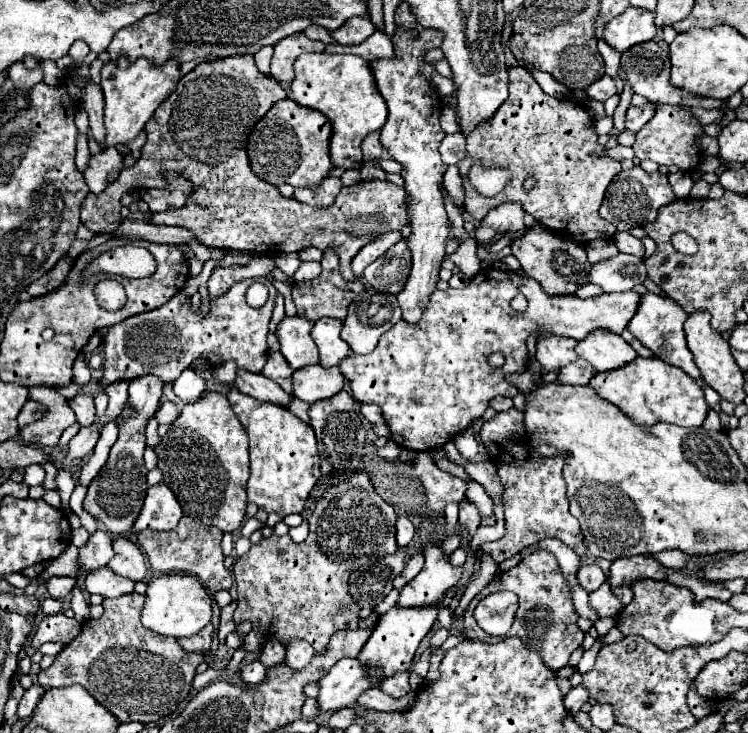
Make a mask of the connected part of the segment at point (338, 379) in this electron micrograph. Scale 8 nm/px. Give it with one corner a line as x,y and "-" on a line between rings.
315,364
299,368
293,374
293,396
309,404
323,398
331,398
333,394
341,392
343,386
345,378
337,366
325,368
321,364

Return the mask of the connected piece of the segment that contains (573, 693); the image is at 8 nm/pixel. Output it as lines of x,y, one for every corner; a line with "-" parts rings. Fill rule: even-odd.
579,684
579,686
575,686
575,688
571,688
567,692
567,696
565,696
565,708
575,716
587,700
589,700
589,692
587,692
587,688
583,684

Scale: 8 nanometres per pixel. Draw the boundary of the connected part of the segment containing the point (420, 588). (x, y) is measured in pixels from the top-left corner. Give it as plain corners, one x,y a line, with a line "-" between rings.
439,544
425,548
425,566
423,570
399,592
399,608
423,608
437,606
447,592
459,582
463,568
449,564
449,558
443,556

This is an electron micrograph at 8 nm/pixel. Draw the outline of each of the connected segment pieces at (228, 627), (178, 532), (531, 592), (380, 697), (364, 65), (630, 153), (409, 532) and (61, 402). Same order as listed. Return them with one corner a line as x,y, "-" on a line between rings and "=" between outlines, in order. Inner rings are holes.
235,600
221,610
221,626
219,626
219,640
221,640
221,644
225,642
227,634
235,632
235,622
233,622
233,612
235,610
237,610
237,602
=
183,516
179,524
169,532
157,530
141,530
137,532
137,544
149,558
149,564
159,574
193,574
201,580
209,594
217,594
219,590
229,590
233,584
233,574
223,566
223,552
221,552
221,530
219,528
205,528
203,524
195,524
191,516
=
533,552
533,556
525,556
515,568
511,568
507,572
499,572
471,600
471,604
463,616
465,638
477,640
477,642
487,642
487,634
473,620
473,610
481,598
485,598
491,592
499,592
499,590
511,590
519,596
519,610
517,610
515,622
513,622
511,630
507,632
507,636
519,636
523,640
523,644
529,650
537,652
545,660
545,666
553,672
567,666
571,652
581,646
585,634
577,626
577,612
573,608
573,602
569,600
569,588
565,588
565,578
561,576
561,568
557,568
557,560
553,556
549,556
549,552
=
373,688
373,690
363,692
359,696
357,704
371,708
371,710
377,710
377,712
405,712
415,704
415,696
417,696
417,692
409,692
407,696
393,700
393,696
387,696
379,688
=
301,54
293,64
295,78
289,84
293,100
301,106
319,110
331,122
331,162
341,170
361,168
361,142
367,134
381,130
387,120
387,104
379,94
369,62
353,54
=
619,144
616,147
607,150
606,152
607,152
607,156
619,162
621,162
621,160
623,159
634,158
634,151
631,147
625,147
-
617,156
619,156
619,158
617,158
=
405,516
397,518
395,530
397,530
397,544
399,544
399,546
407,546
407,544
413,540
413,536
415,536
415,526
413,526
413,522
411,522
409,518
405,518
=
49,386
30,387
29,398
47,407
47,412
41,420
23,426
21,438
29,444
57,446
61,432
75,422
75,414
71,412
68,401

